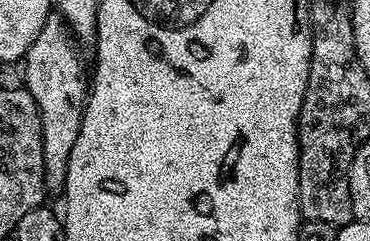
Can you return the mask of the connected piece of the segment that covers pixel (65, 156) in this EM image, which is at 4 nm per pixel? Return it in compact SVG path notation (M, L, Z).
M51 16L39 28L35 44L27 48L23 59L25 66L24 89L31 92L39 108L43 128L43 172L46 191L64 191L67 180L67 164L71 160L71 148L79 136L81 117L87 97L87 66L81 63L81 54L73 31L60 16Z

